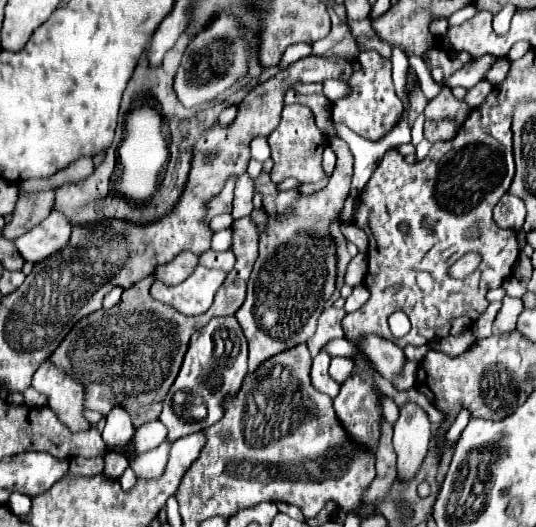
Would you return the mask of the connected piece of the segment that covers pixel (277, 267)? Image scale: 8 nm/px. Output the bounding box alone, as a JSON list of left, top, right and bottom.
[236,137,352,373]

